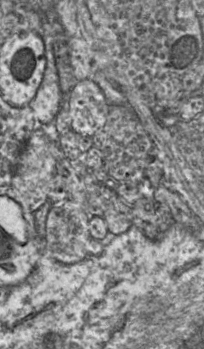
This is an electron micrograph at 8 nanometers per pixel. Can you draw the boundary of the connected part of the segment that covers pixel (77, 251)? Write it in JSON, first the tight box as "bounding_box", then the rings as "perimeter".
{"bounding_box":[44,199,90,264],"perimeter":[[[70,199],[52,204],[46,219],[44,253],[62,264],[77,264],[88,257],[90,216],[85,204]]]}

